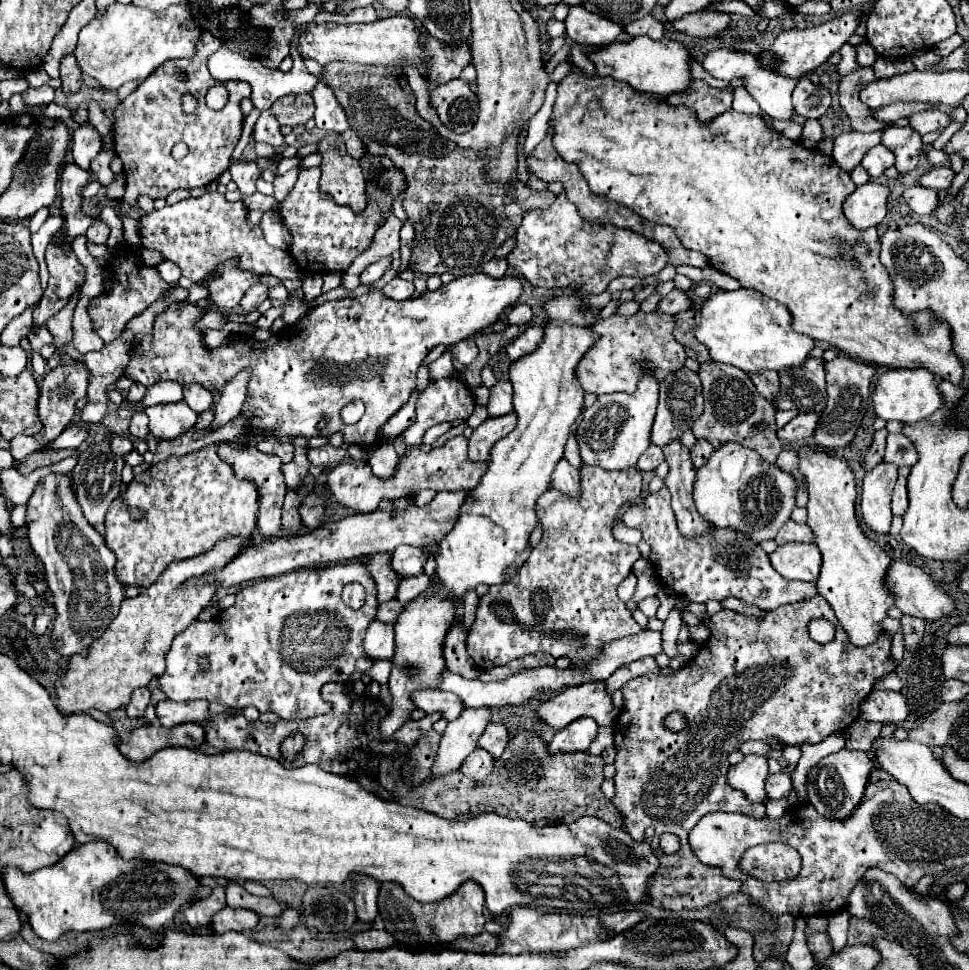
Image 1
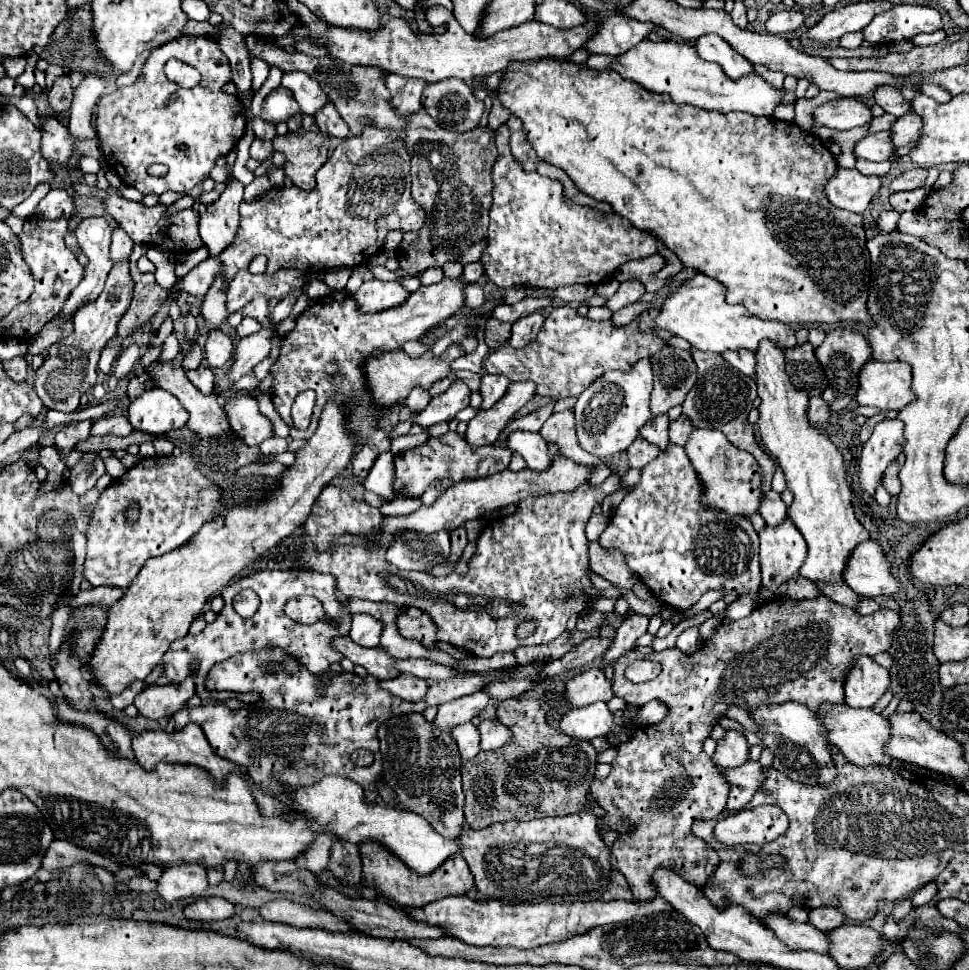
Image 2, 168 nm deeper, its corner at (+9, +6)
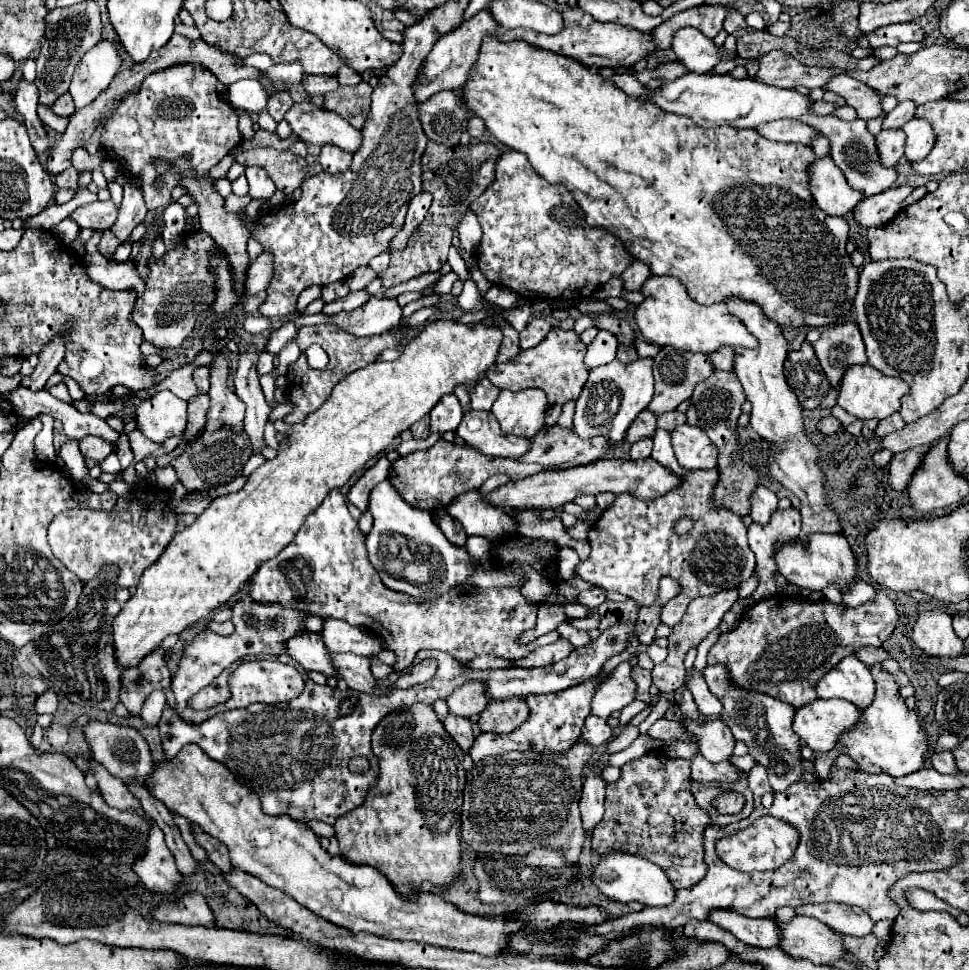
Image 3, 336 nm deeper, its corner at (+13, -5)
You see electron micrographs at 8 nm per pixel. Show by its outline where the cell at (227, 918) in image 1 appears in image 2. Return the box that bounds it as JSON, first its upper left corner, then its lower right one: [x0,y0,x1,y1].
[184,897,236,921]

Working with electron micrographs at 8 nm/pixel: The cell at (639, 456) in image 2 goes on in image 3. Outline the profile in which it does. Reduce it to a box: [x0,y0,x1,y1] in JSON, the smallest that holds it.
[630,440,652,460]

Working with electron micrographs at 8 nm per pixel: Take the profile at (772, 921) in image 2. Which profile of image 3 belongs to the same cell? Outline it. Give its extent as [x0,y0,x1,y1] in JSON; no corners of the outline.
[708,910,780,948]

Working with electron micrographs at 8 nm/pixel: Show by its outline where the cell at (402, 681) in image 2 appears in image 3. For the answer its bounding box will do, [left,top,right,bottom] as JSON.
[332,654,374,692]

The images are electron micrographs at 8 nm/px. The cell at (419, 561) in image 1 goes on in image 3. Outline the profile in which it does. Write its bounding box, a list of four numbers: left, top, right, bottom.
[366,480,498,600]

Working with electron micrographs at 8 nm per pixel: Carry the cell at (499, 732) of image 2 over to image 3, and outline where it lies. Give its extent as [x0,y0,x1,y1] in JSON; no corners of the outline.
[470,672,612,762]

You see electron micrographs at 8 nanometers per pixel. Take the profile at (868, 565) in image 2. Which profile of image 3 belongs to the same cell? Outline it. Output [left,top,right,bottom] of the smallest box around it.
[776,534,856,590]

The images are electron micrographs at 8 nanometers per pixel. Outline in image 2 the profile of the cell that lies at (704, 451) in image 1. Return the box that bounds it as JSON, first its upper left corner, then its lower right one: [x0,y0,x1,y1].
[670,415,692,447]

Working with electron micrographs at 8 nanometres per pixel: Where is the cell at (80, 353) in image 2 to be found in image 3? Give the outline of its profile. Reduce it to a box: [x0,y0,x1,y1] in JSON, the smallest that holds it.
[112,184,146,242]

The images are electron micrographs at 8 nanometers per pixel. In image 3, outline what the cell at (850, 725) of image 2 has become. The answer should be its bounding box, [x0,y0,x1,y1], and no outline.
[792,700,860,752]

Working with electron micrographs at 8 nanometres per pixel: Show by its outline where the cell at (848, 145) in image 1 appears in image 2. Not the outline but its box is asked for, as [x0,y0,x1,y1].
[868,113,896,133]

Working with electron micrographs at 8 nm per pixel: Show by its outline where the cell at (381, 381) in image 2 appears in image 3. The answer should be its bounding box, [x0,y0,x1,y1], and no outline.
[112,320,500,668]

